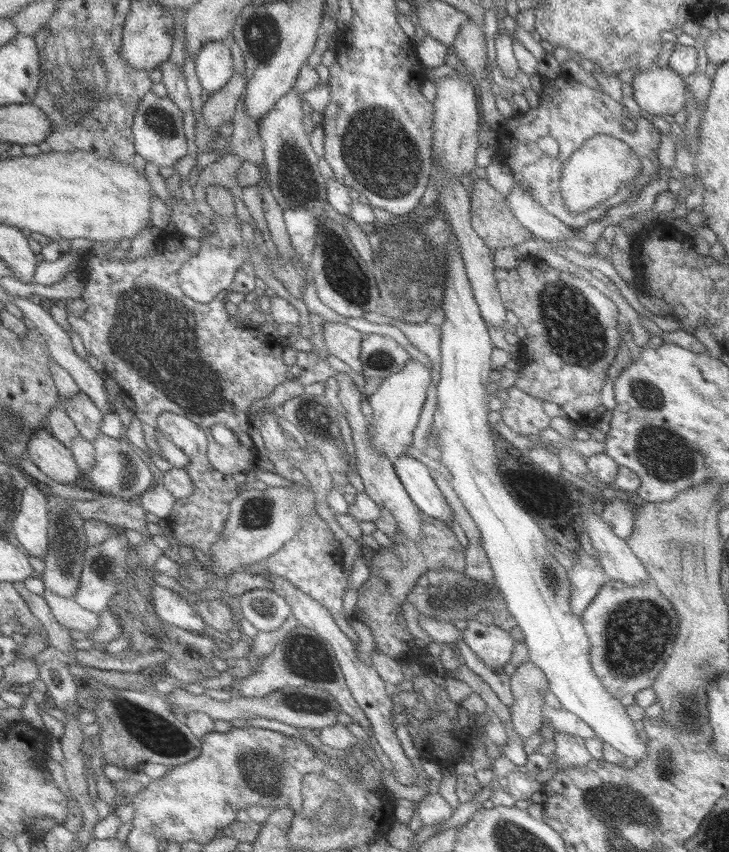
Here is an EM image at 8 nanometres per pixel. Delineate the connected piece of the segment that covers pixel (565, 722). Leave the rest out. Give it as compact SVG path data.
M546 703L542 705L542 724L554 730L554 733L562 732L572 736L587 739L595 736L595 732L576 715L564 709L550 707Z

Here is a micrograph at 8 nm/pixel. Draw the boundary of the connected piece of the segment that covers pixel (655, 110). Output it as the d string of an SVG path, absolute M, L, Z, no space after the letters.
M656 64L634 76L633 104L652 116L674 115L685 108L685 78L667 67L658 68Z

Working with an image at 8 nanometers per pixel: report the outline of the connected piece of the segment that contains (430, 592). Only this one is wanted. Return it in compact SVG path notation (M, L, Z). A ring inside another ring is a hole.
M462 573L462 580L458 584L448 584L442 579L440 586L428 585L424 593L410 592L407 602L410 602L419 614L424 617L432 617L438 620L454 622L454 620L466 620L468 617L475 617L480 610L490 611L494 621L494 627L506 631L516 626L516 620L508 612L508 606L502 594L498 592L496 584L485 586L484 582L476 582Z

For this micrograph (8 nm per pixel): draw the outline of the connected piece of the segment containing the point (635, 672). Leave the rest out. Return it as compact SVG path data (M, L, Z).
M609 579L601 586L588 608L584 609L580 621L589 638L592 671L614 698L617 698L627 708L634 706L636 692L652 686L665 660L672 652L678 630L678 617L672 608L672 603L660 594L652 582L628 586L622 581Z

